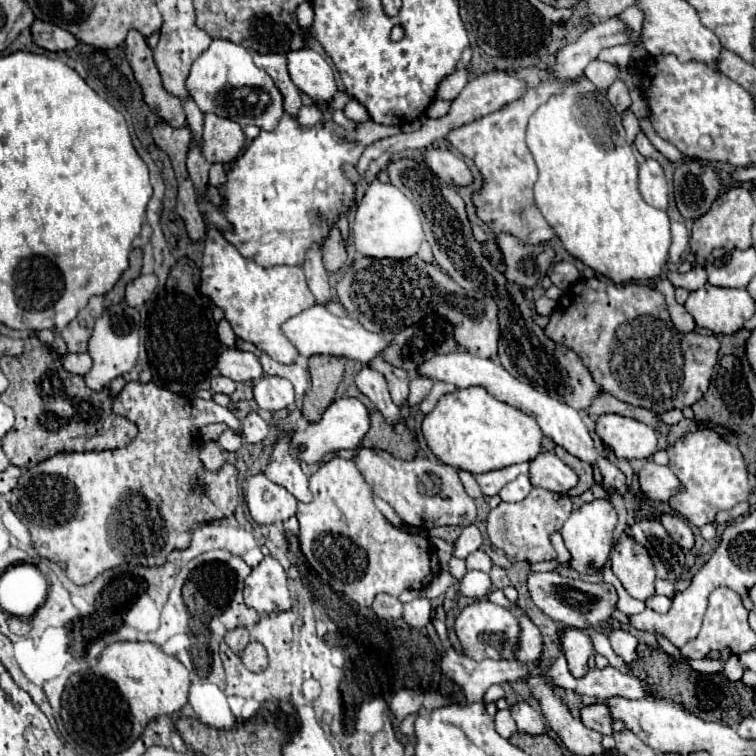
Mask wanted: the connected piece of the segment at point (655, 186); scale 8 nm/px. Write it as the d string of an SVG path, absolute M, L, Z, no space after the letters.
M646 158L638 166L638 176L640 176L640 194L642 194L642 198L650 206L666 210L668 208L668 182L666 182L662 166L656 160Z

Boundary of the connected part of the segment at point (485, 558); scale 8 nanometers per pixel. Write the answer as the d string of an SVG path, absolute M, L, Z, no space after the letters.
M476 550L476 552L472 552L472 554L466 558L466 568L468 568L468 570L490 572L490 568L492 568L492 560L490 560L490 556L488 556L486 552Z

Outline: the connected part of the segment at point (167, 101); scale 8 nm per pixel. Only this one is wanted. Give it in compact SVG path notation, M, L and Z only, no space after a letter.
M130 30L126 36L126 60L134 72L136 82L142 88L142 96L148 108L164 122L168 122L172 128L186 126L182 100L168 94L162 88L162 80L152 58L152 50L148 48L146 38L136 30Z

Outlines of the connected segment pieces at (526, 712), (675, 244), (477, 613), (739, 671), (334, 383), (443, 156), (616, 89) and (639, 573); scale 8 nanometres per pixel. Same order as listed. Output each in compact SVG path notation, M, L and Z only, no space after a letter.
M518 702L512 706L512 718L518 724L518 732L522 734L530 734L530 736L538 736L546 732L544 726L544 718L542 714L538 714L530 704L526 702Z
M672 222L672 246L670 246L670 260L674 264L680 262L684 252L688 250L688 230L680 222Z
M488 598L476 600L468 604L458 616L456 616L456 636L460 640L460 646L466 656L472 660L492 658L492 660L512 660L516 656L518 640L520 640L520 624L516 622L516 616L502 608L492 604Z
M730 656L726 662L724 662L724 668L722 668L722 674L732 680L732 682L738 682L742 680L742 674L744 674L744 668L740 668L740 662L738 662L738 656Z
M316 354L310 356L310 376L312 376L312 388L304 396L302 416L308 422L318 422L324 414L324 410L334 402L336 388L342 380L344 366L336 356L324 356Z
M428 146L422 150L422 158L428 164L428 168L446 184L466 186L472 182L472 172L464 164L464 160L460 160L446 148Z
M614 80L614 84L608 88L608 100L612 102L612 106L622 112L630 106L630 96L628 96L628 86L624 80Z
M622 536L616 542L612 550L612 570L632 598L644 602L656 594L656 570L648 550L644 550L634 538Z

